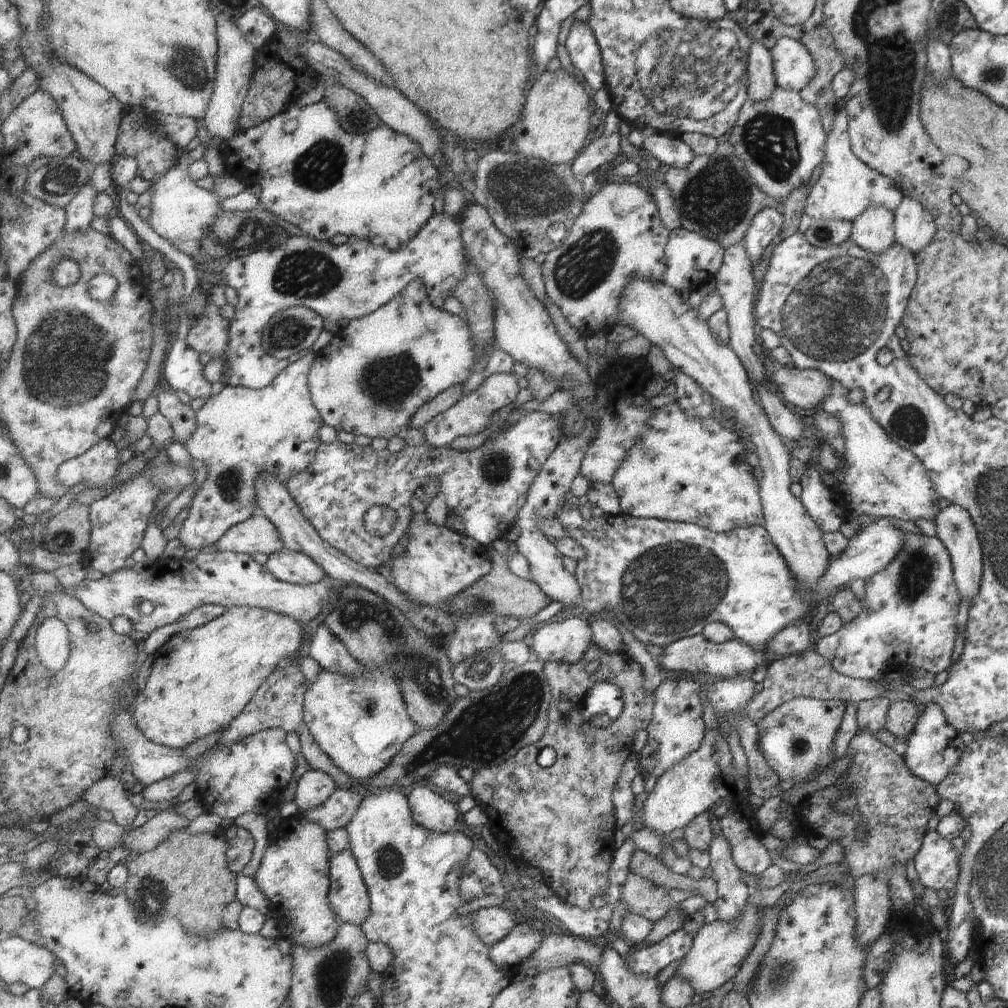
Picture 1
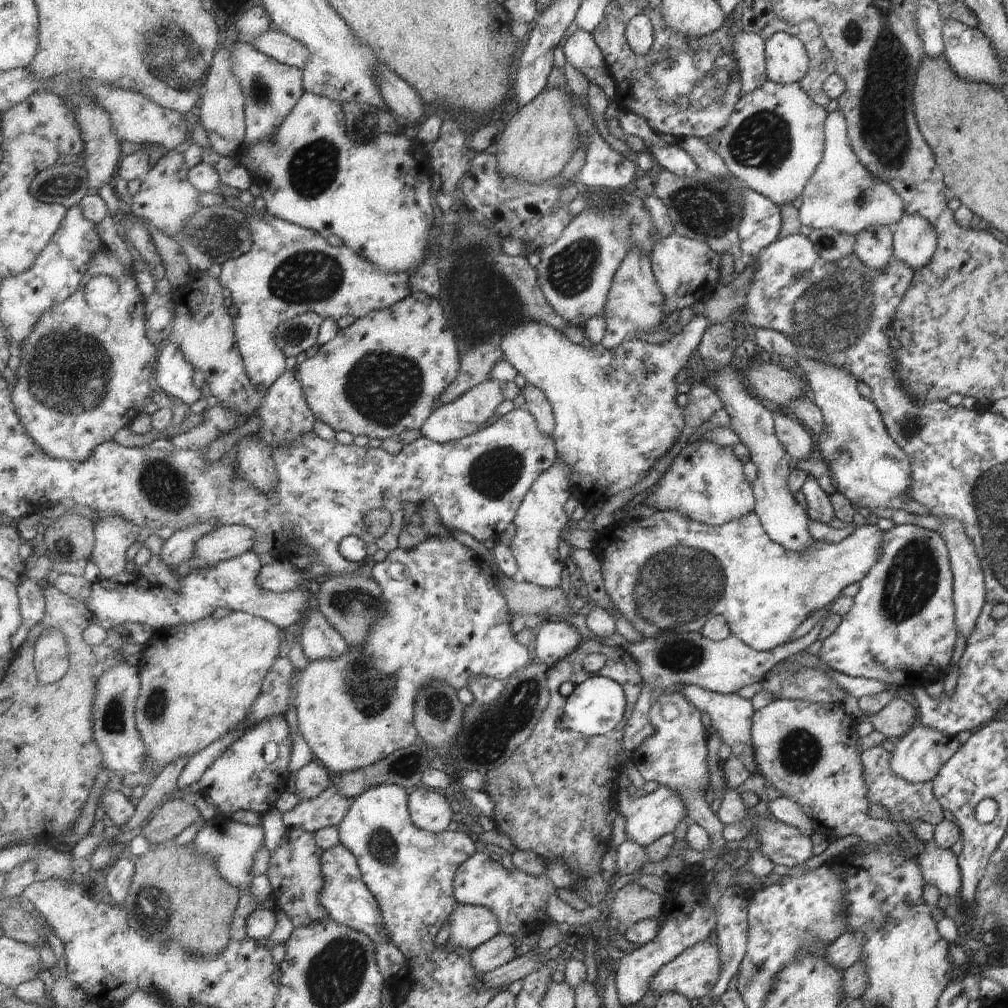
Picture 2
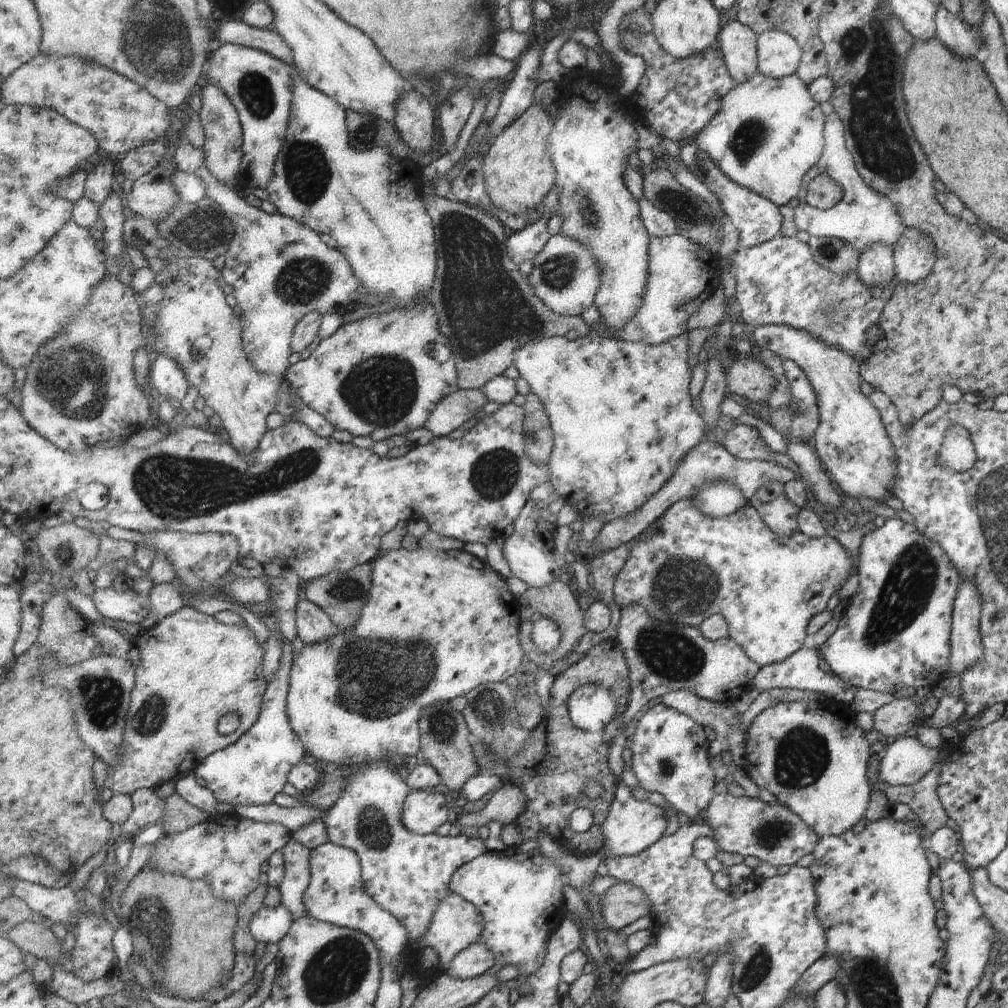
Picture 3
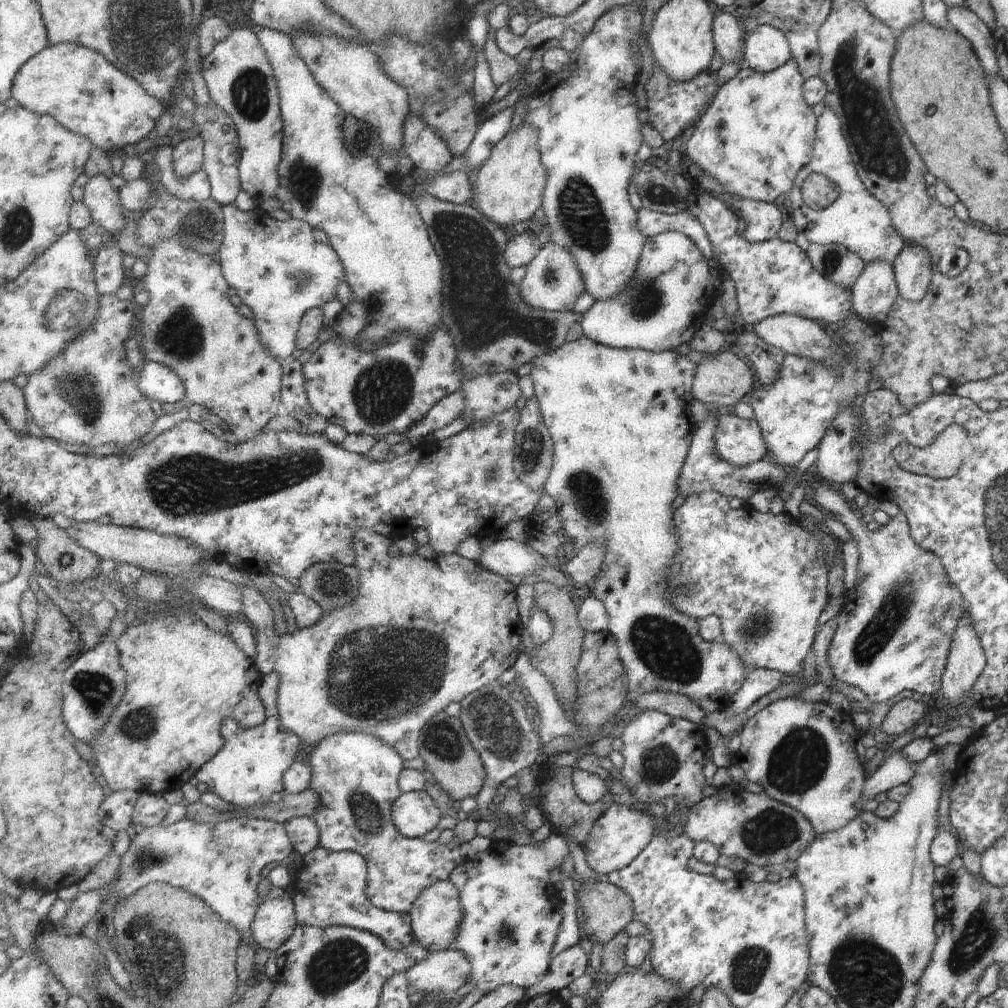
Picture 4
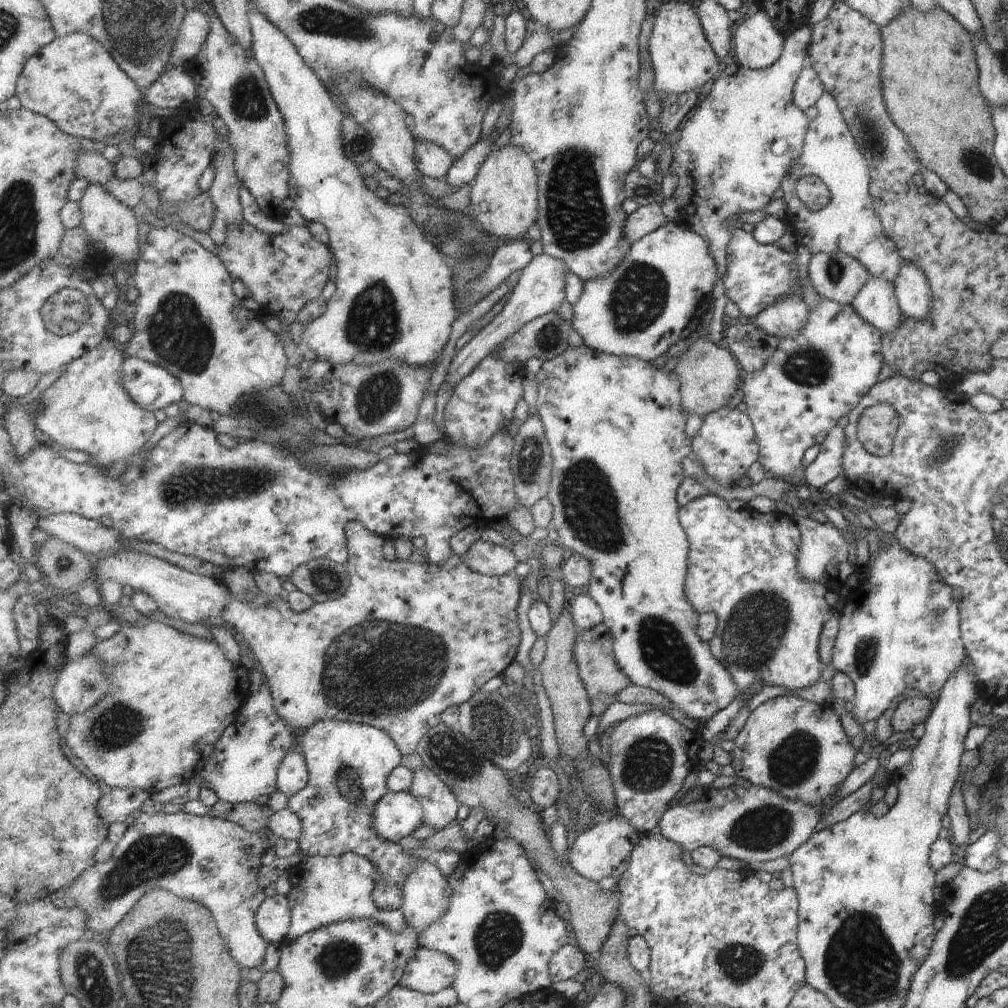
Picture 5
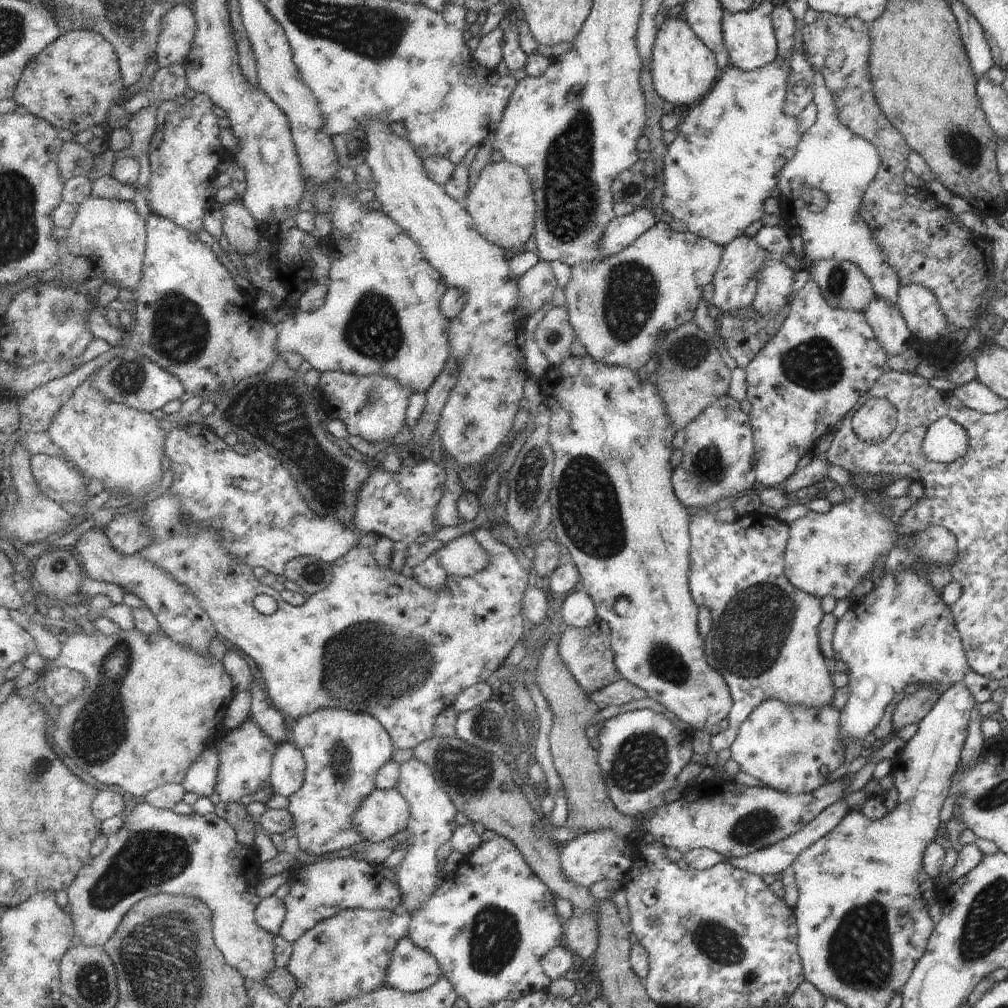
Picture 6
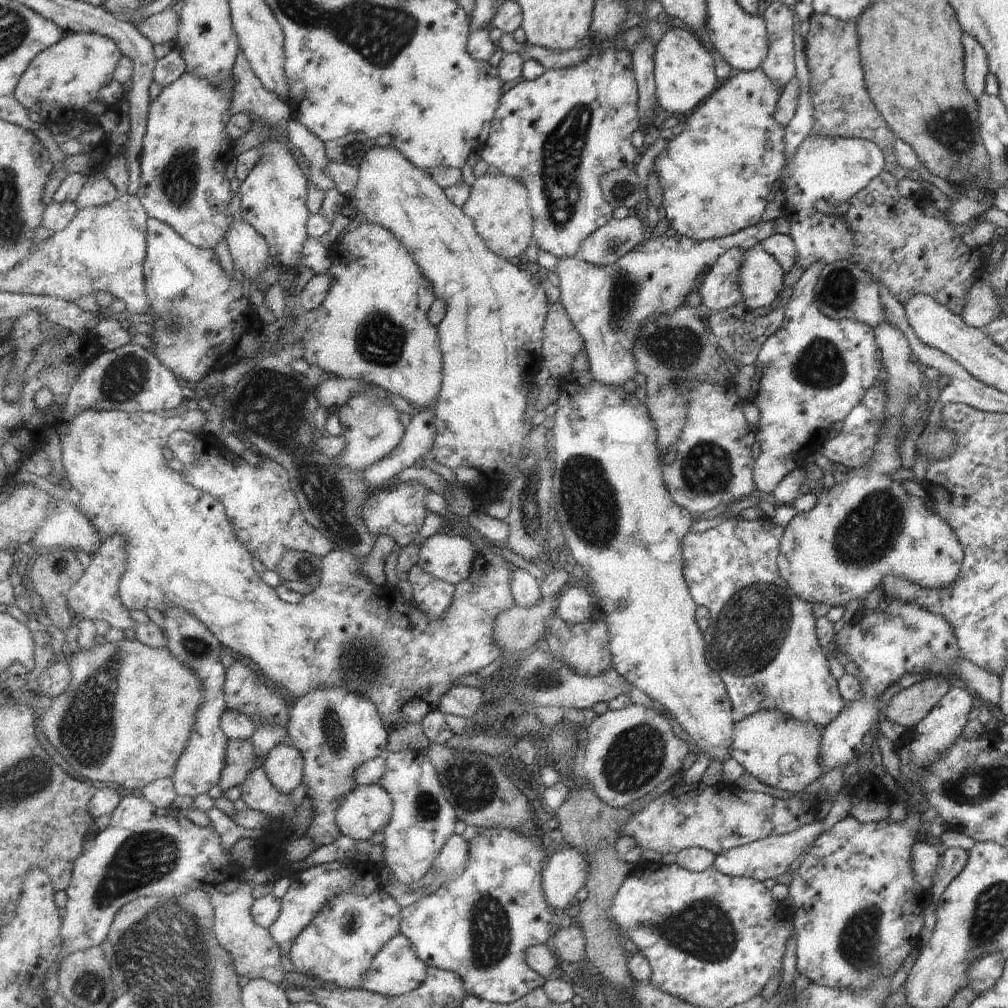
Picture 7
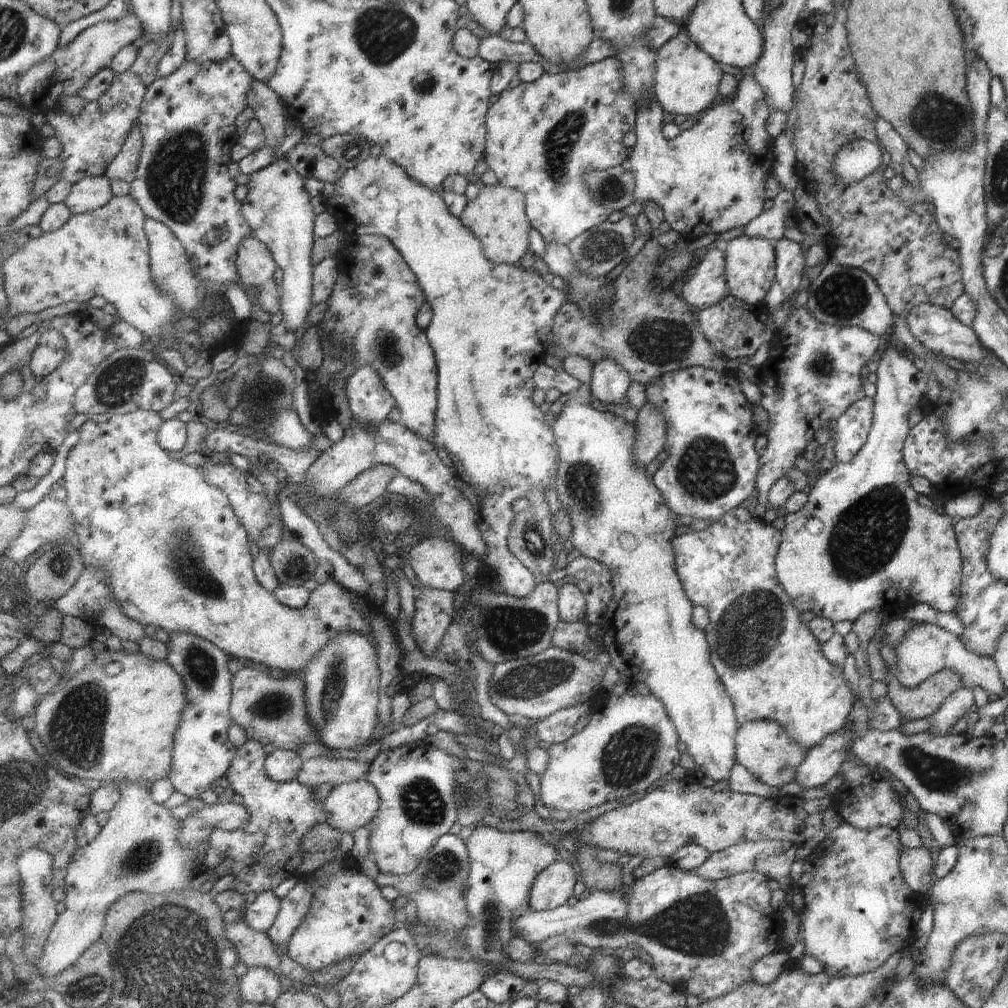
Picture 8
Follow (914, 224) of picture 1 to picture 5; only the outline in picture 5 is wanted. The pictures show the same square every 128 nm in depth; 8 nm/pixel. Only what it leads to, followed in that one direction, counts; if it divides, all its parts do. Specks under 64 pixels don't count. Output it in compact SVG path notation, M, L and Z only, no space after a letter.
M902 261L892 286L900 314L914 324L930 320L930 287L927 278L915 264Z

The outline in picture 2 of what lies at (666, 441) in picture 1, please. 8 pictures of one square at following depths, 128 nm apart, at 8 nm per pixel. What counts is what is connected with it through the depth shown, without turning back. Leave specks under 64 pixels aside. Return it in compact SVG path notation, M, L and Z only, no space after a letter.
M699 437L695 442L685 444L675 455L663 476L640 503L641 508L651 506L653 510L663 512L677 510L691 520L713 526L737 520L754 510L753 485L745 480L741 467L733 448L719 446Z

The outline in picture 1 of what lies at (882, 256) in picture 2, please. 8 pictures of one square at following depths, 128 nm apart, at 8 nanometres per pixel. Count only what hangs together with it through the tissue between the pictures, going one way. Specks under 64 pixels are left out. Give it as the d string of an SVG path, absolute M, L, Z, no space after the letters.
M885 208L864 209L850 226L850 240L864 252L879 255L894 242L893 216Z

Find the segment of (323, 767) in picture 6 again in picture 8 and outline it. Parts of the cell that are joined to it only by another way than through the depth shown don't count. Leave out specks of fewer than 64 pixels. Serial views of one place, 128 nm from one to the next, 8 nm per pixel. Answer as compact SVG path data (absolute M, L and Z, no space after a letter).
M339 632L335 640L311 660L304 672L306 683L306 707L311 724L319 731L319 744L330 750L359 750L367 745L371 736L377 732L377 706L379 706L379 690L381 690L381 670L377 664L377 647L369 636L359 632Z

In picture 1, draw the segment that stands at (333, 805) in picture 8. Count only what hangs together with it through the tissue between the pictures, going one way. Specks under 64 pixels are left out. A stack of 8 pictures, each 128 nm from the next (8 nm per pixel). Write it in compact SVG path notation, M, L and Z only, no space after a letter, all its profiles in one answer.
M427 786L413 789L408 801L414 820L420 826L439 833L451 832L457 820L463 818L451 801Z

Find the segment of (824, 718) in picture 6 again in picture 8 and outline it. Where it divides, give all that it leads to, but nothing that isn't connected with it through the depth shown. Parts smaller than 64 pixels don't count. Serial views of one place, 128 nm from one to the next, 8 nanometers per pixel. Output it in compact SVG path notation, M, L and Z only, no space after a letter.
M753 720L753 722L743 723L738 727L734 743L737 750L737 762L759 782L778 789L784 784L795 782L795 770L803 762L807 751L807 748L791 740L785 730L771 720Z

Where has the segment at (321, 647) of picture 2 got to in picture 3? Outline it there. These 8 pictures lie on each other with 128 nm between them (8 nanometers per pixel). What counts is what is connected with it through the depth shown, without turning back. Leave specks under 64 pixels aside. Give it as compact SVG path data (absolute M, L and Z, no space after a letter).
M306 599L297 606L296 626L304 645L321 643L338 632L327 612Z

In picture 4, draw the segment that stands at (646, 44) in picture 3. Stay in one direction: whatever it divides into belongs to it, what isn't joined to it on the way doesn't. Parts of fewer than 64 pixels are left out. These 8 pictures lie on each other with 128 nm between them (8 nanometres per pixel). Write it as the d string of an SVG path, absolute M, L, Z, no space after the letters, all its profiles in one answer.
M656 64L646 84L647 108L643 111L644 118L657 130L664 141L675 140L679 144L679 135L687 130L695 121L698 122L703 106L710 106L719 87L715 82L715 69L707 70L695 76L691 81L673 81Z

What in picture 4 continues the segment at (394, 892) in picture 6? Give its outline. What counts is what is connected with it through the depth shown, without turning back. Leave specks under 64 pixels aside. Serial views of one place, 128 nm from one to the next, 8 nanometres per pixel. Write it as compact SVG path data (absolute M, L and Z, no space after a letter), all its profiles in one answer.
M318 847L302 856L302 865L303 868L295 872L292 884L298 925L321 929L342 925L354 927L374 933L393 949L406 948L414 940L409 913L383 911L369 899L368 867L361 854L354 851L328 852Z

